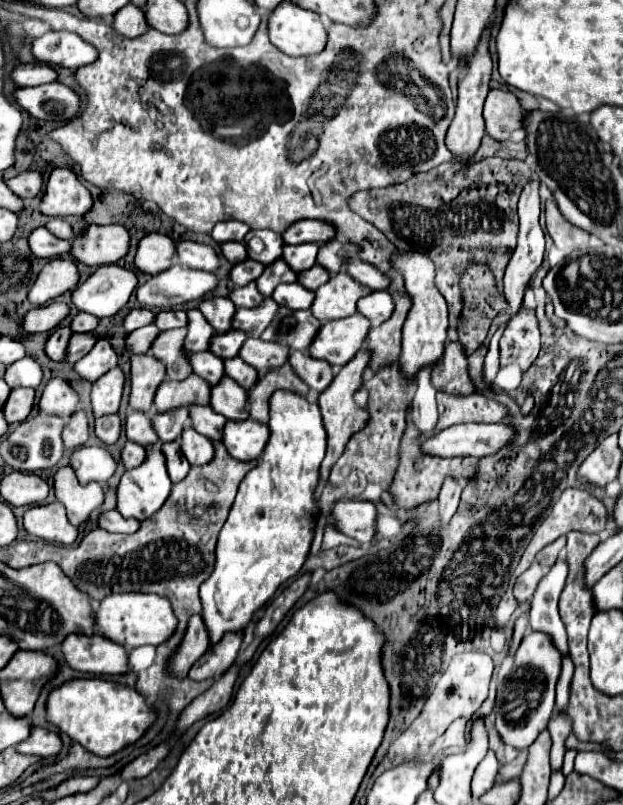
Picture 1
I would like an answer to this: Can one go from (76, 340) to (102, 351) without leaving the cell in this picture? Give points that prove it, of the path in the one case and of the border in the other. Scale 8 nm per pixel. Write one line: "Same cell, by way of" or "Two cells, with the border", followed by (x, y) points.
Two cells, with the border (73, 366), (79, 360), (81, 360), (81, 358), (84, 358), (93, 349), (93, 346), (99, 341), (100, 337)

